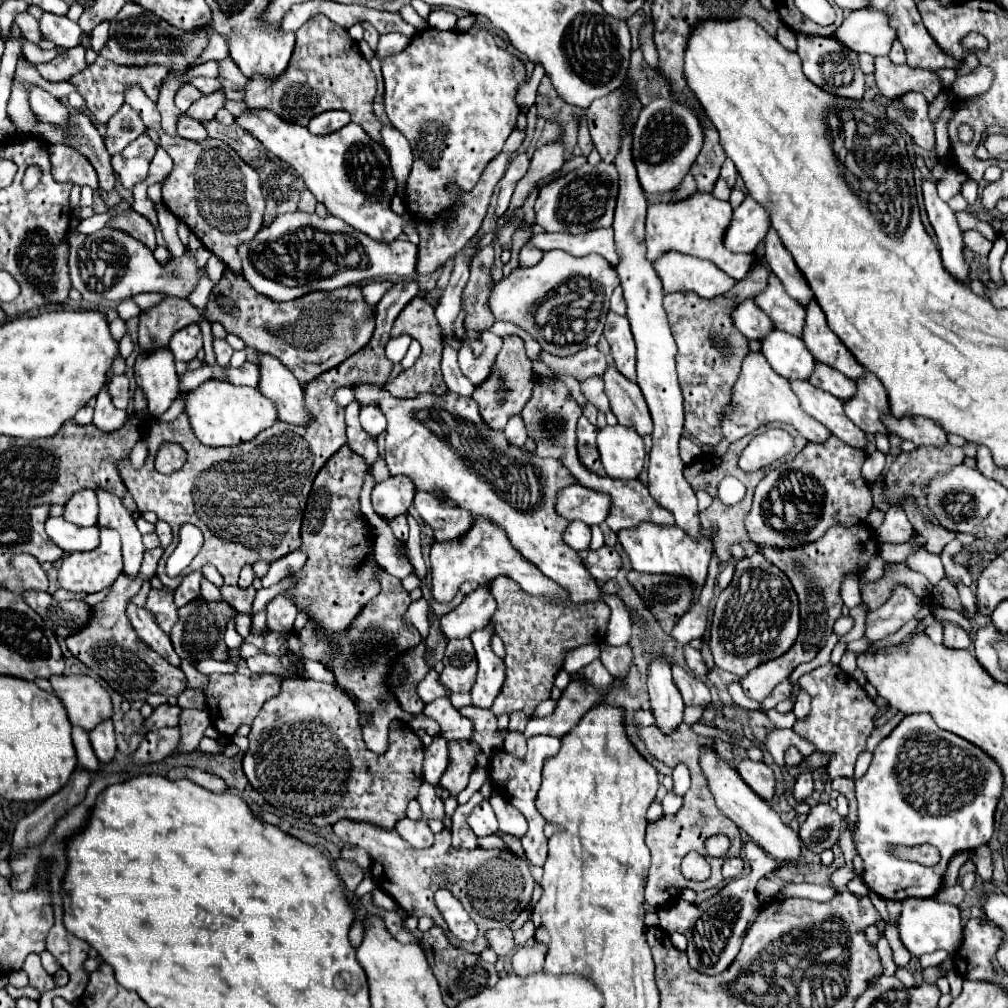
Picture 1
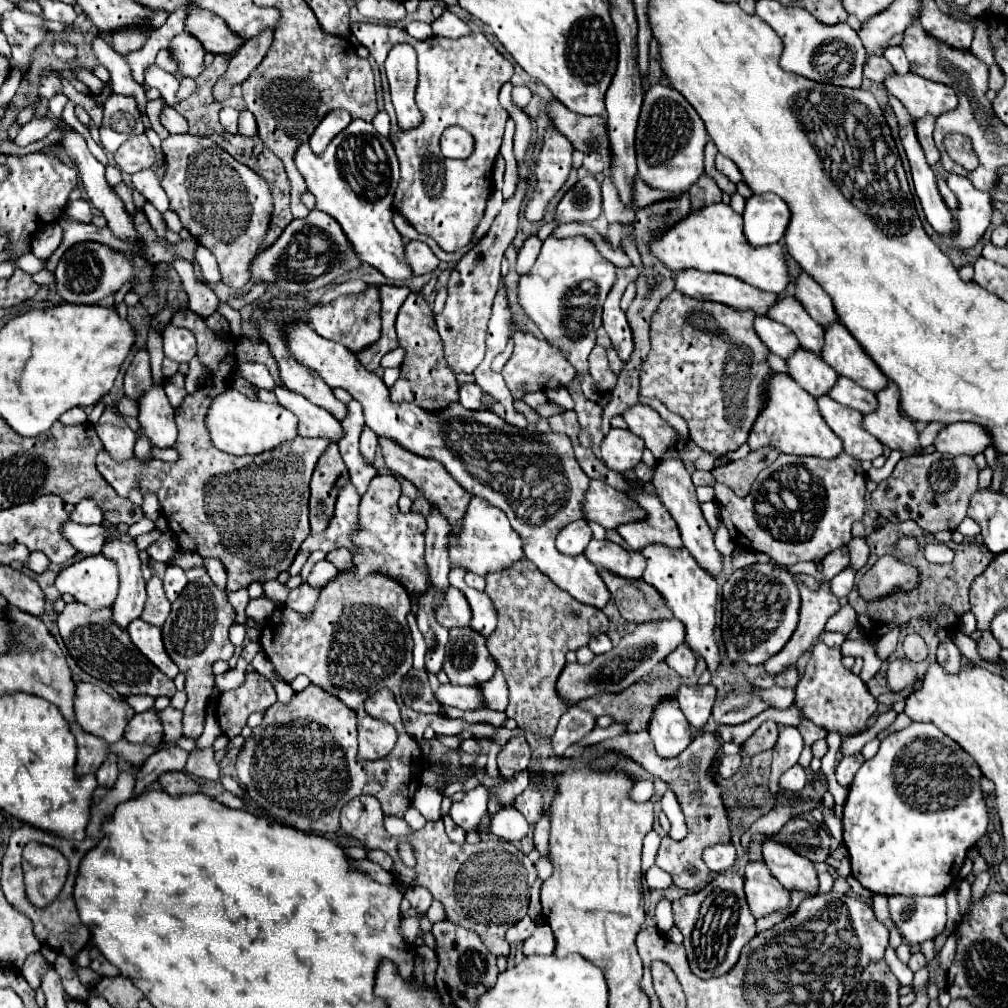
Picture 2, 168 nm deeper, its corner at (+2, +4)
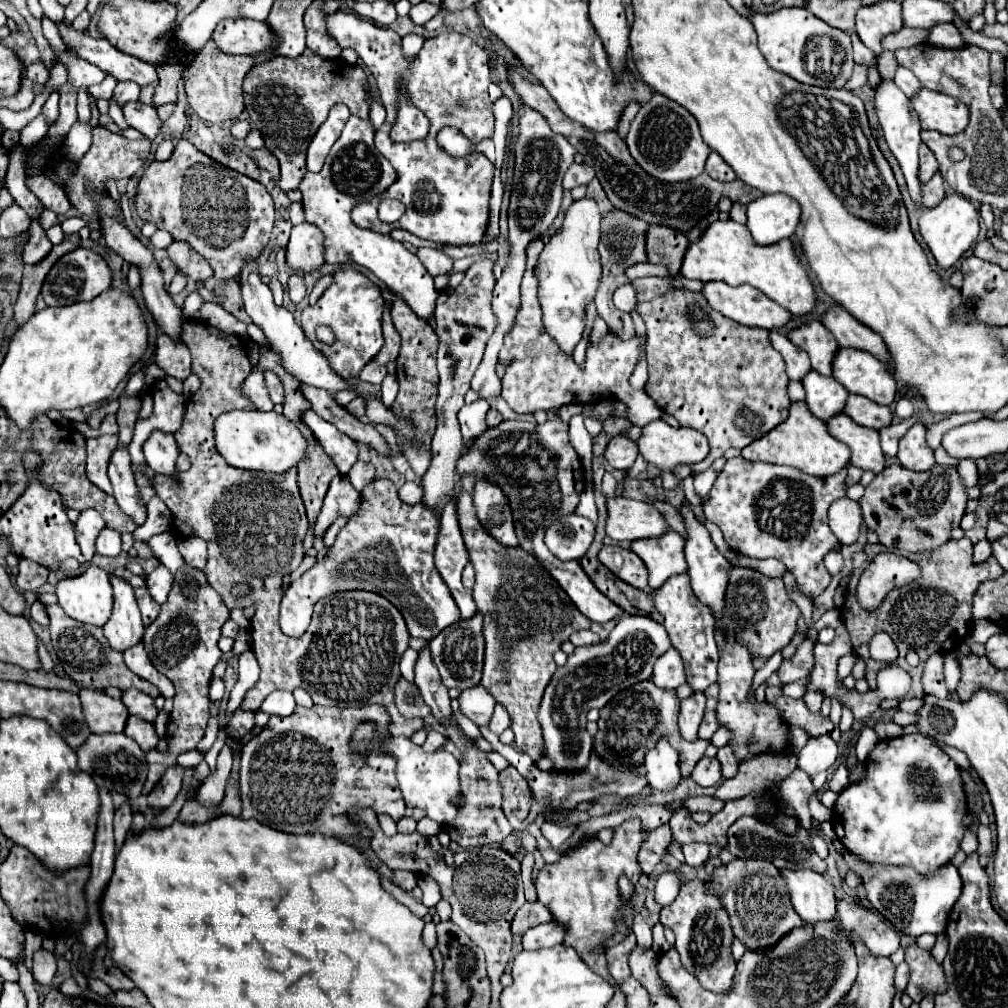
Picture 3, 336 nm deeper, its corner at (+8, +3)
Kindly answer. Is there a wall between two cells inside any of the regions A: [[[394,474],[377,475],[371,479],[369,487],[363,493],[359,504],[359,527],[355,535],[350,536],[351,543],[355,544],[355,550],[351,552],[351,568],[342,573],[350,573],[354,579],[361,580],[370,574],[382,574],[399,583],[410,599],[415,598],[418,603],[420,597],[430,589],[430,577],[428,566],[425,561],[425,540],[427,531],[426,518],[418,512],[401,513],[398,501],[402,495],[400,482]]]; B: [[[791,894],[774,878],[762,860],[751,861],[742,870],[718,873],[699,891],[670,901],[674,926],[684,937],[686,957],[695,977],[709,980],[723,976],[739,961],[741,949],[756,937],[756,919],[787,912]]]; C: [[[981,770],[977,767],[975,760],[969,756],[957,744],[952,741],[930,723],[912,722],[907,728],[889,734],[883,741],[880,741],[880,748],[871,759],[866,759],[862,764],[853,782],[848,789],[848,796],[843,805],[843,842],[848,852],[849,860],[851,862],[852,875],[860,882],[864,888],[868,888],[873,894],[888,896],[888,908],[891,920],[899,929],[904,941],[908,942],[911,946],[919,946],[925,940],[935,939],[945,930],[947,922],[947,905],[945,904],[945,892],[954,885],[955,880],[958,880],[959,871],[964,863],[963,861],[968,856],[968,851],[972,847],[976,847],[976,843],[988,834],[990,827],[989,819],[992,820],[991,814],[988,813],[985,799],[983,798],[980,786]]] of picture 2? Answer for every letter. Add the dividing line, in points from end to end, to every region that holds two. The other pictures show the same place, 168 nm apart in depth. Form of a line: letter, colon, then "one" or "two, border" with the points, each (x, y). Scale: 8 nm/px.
A: one
B: two, border (742, 874), (744, 898), (751, 915), (755, 919)
C: two, border (944, 893), (932, 895), (893, 894), (888, 896)

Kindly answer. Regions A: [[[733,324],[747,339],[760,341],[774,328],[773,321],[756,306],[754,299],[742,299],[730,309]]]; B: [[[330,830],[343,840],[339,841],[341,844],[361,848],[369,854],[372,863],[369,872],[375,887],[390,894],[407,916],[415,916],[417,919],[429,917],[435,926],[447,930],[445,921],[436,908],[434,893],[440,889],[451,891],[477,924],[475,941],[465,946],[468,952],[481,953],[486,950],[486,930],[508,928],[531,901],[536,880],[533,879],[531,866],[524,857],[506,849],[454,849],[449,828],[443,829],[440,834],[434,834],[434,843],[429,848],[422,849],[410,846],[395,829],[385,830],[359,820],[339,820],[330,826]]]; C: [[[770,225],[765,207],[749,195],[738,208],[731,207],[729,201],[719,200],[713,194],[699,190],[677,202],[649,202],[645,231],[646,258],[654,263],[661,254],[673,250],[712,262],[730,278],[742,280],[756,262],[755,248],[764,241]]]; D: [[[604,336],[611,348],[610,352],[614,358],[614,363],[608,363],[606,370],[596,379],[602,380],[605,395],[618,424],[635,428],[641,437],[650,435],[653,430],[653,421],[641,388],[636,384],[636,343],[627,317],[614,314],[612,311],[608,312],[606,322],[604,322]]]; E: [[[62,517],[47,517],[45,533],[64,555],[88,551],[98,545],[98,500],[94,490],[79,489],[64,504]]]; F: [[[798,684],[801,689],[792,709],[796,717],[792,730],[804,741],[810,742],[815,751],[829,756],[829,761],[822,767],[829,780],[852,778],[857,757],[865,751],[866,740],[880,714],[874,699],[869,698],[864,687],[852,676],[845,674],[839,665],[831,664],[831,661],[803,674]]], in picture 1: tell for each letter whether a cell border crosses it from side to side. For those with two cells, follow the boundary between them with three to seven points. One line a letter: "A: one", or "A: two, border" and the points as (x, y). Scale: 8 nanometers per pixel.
A: one
B: one
C: two, border (734, 208), (728, 224), (721, 235), (721, 243), (731, 251), (753, 253)
D: two, border (614, 363), (620, 373), (635, 381)
E: two, border (61, 517), (77, 525), (95, 526)
F: two, border (801, 689), (810, 696), (809, 710), (803, 717), (796, 720)

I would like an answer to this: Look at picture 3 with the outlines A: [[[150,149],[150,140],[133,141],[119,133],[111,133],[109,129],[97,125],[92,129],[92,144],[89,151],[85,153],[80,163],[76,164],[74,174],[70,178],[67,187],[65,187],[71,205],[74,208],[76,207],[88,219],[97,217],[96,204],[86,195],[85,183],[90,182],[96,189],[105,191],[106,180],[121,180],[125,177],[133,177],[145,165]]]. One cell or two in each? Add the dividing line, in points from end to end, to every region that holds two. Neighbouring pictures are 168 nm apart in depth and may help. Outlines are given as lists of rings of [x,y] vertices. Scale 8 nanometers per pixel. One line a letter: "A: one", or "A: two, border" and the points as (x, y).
A: one

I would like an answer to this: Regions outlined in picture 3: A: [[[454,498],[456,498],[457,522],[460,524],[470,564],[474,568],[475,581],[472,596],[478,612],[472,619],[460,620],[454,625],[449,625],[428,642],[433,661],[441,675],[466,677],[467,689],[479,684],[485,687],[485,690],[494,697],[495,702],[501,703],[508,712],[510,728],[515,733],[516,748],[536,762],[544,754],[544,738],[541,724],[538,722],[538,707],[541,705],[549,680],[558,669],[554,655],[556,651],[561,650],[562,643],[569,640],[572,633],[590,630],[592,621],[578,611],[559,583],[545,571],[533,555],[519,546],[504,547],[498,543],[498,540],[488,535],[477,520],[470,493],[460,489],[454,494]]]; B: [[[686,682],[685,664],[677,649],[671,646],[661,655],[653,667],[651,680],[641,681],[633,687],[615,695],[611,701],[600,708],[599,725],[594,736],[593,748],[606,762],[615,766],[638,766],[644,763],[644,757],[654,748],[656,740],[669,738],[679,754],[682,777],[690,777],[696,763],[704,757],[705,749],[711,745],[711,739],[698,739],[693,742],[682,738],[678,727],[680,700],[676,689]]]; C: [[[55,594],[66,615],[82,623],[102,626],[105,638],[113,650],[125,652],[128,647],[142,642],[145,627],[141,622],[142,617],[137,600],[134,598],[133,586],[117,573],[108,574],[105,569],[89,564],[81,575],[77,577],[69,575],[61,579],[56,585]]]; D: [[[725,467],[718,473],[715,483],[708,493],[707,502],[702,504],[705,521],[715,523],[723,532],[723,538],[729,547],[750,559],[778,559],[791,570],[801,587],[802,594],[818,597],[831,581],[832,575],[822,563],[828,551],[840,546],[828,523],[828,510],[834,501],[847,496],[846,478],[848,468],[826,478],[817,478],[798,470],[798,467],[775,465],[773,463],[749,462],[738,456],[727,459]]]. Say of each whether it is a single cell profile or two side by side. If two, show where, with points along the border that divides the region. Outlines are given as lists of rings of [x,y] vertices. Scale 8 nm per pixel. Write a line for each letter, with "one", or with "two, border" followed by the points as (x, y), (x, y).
A: two, border (478, 612), (483, 617), (481, 632), (485, 645), (480, 683)
B: two, border (649, 680), (652, 680), (658, 686), (675, 690)
C: two, border (110, 574), (108, 579), (113, 601), (110, 614), (104, 626)
D: one

